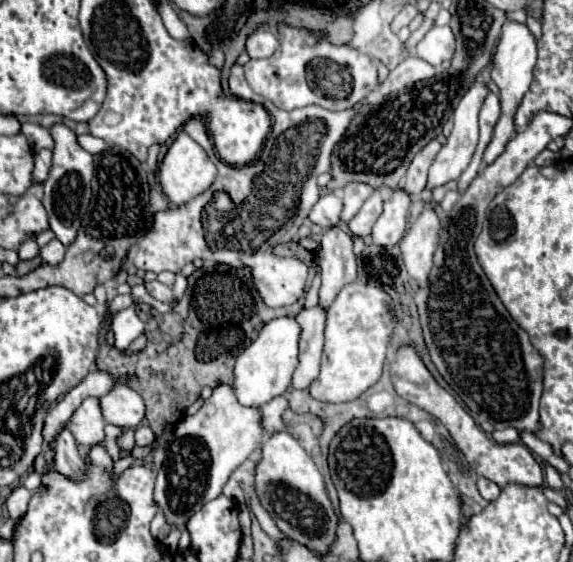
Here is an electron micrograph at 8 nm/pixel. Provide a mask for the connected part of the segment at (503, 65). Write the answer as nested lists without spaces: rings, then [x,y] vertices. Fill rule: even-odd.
[[[507,20],[501,28],[501,38],[499,38],[499,46],[495,50],[493,56],[493,66],[491,66],[491,80],[499,86],[499,98],[501,98],[501,118],[495,126],[495,134],[491,144],[485,150],[483,160],[487,164],[491,164],[503,150],[505,144],[509,140],[509,136],[515,132],[515,124],[513,124],[513,114],[517,104],[521,102],[523,94],[529,90],[529,84],[533,80],[533,66],[537,60],[537,38],[533,36],[533,32],[529,30],[527,24],[515,22],[515,20]]]

